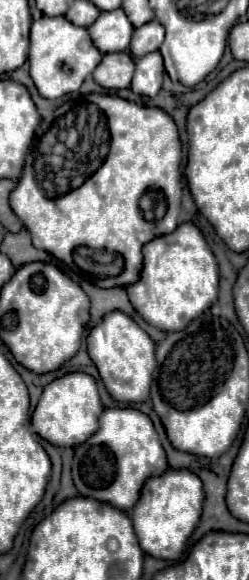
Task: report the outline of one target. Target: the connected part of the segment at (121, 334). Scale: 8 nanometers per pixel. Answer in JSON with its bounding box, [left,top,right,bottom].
[87,312,155,402]

